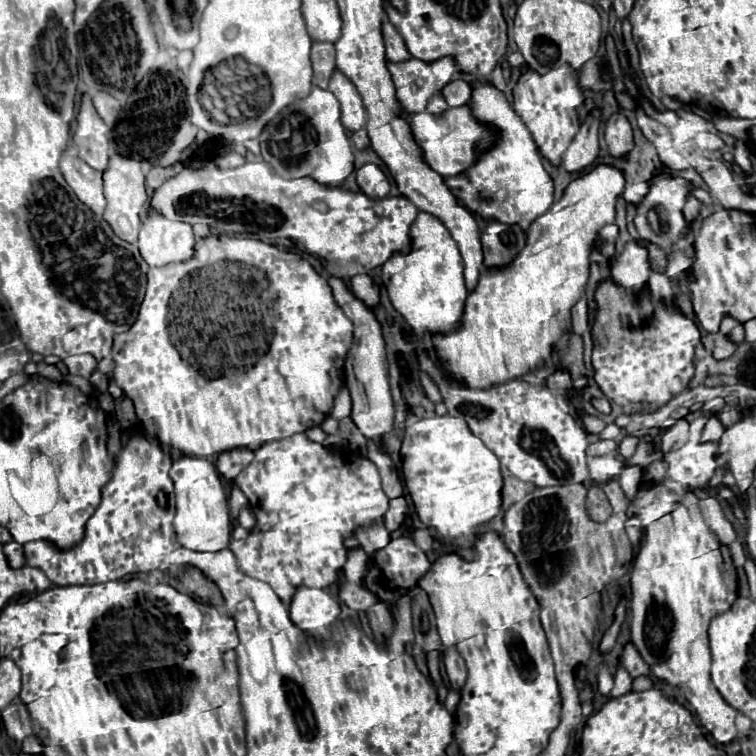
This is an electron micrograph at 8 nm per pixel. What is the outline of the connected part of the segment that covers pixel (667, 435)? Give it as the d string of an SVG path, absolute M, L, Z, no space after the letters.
M685 418L677 420L673 426L663 431L660 448L664 454L684 446L689 439L689 422Z

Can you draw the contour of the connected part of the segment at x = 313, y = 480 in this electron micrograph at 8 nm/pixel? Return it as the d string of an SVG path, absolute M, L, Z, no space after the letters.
M305 434L263 444L255 452L253 462L235 478L235 484L249 498L257 524L249 538L231 540L229 548L233 550L241 572L267 582L285 606L289 606L297 586L323 588L335 584L347 558L343 540L351 536L357 526L383 522L383 514L389 508L389 498L381 488L377 466L369 458L359 454L331 452L323 444L311 442Z

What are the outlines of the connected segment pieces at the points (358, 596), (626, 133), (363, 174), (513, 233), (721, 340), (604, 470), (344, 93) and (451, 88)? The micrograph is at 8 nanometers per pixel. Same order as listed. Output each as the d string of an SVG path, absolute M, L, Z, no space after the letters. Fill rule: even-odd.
M341 582L337 596L351 610L367 610L377 602L377 598L367 588L353 582Z
M613 114L607 120L607 128L605 128L605 142L607 142L607 150L611 156L621 158L627 152L633 150L635 142L633 142L633 130L629 120L623 114Z
M363 164L357 170L357 184L361 192L365 196L371 196L373 200L385 198L389 194L389 180L377 164Z
M489 222L489 226L481 234L481 246L483 246L483 264L487 268L501 268L507 266L513 258L511 254L517 254L523 250L525 234L519 226Z
M702 330L701 341L706 349L717 354L717 358L731 356L731 354L733 354L737 348L736 344L721 333L711 334Z
M595 456L589 458L589 472L591 472L591 480L597 486L607 484L609 480L613 480L619 472L623 470L623 462L619 462L613 456Z
M339 70L333 72L329 80L329 90L335 94L335 98L341 104L341 122L347 130L355 132L365 126L365 106L363 100L355 88L355 84Z
M451 80L451 84L447 84L447 88L443 88L441 96L445 98L445 102L453 108L453 106L465 106L471 100L471 88L465 80Z

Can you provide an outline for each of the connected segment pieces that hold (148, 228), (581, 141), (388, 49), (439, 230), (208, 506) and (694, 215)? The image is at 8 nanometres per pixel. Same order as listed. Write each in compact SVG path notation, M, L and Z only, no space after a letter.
M151 212L143 222L137 246L149 266L185 262L193 256L195 234L189 224L173 222L159 212Z
M595 108L587 120L583 122L581 130L573 138L571 146L563 156L563 168L567 172L585 172L599 154L599 110Z
M383 20L383 40L385 40L385 56L387 56L387 60L399 62L399 60L409 60L411 58L409 50L405 48L403 38L395 30L395 26L389 24L389 20Z
M419 212L419 216L413 220L413 224L409 228L409 236L411 236L411 250L415 250L415 252L405 256L403 274L399 270L393 276L383 278L389 298L395 306L395 310L403 314L403 318L407 320L407 324L413 328L413 332L417 336L423 336L425 332L429 332L429 334L451 332L453 328L459 326L461 316L463 316L463 306L467 300L467 288L463 286L463 260L459 254L459 246L453 240L447 226L437 216L433 216L429 212Z
M181 456L173 462L169 476L175 484L175 532L177 540L185 548L193 548L199 552L217 552L225 548L231 540L229 532L229 506L227 498L221 486L221 478L207 458L193 458L193 456Z
M691 194L687 196L687 204L683 208L683 214L685 214L685 220L687 224L693 224L697 218L699 218L699 210L701 210L701 202Z

